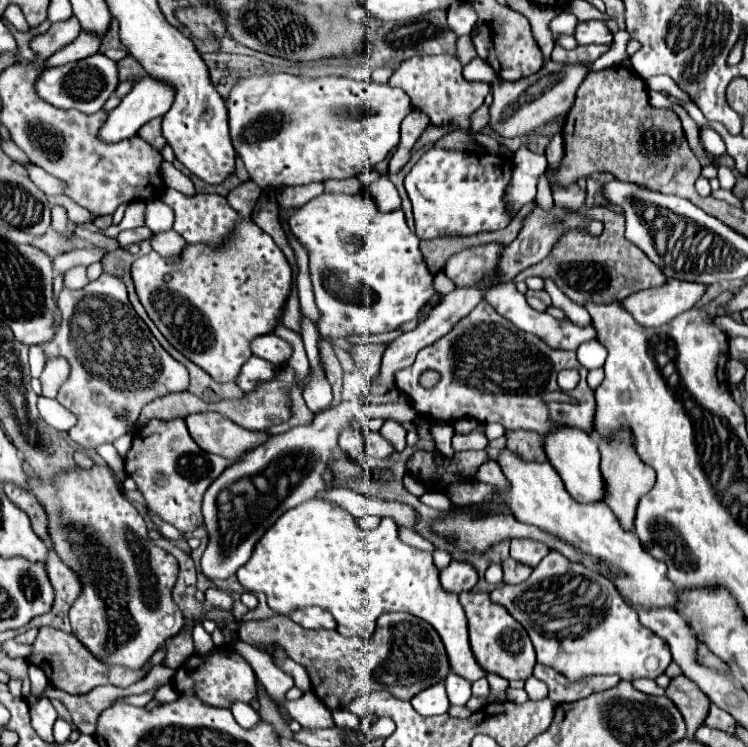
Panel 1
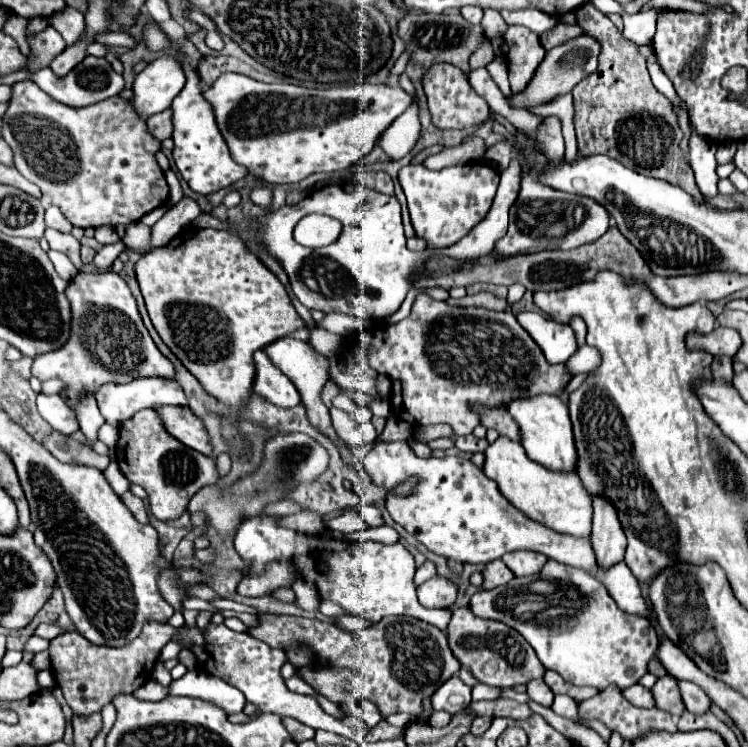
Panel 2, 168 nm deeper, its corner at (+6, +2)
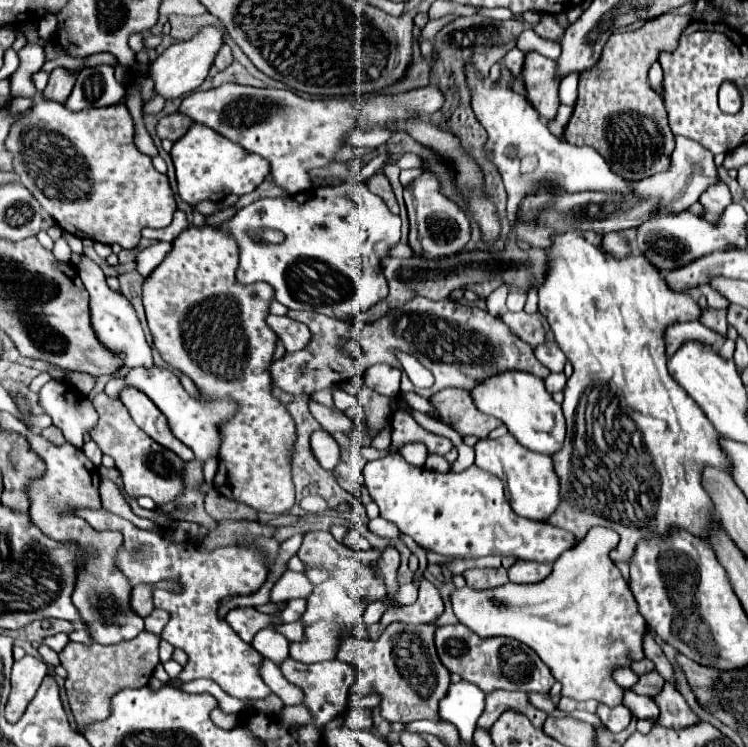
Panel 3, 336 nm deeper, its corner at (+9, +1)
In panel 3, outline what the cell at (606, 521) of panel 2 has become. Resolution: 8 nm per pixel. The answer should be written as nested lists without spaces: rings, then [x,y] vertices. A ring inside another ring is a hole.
[[[593,527],[583,543],[575,549],[565,551],[555,563],[551,575],[533,585],[517,585],[507,583],[495,589],[475,591],[471,587],[455,589],[451,593],[453,613],[479,637],[511,637],[527,647],[531,647],[543,663],[549,665],[553,677],[563,685],[561,695],[571,697],[575,701],[595,699],[607,707],[615,707],[623,703],[623,689],[611,679],[611,671],[615,667],[627,667],[631,661],[643,659],[643,635],[645,635],[645,619],[637,611],[637,603],[629,591],[627,581],[621,571],[609,559],[609,551],[619,543],[619,535],[605,527]]]

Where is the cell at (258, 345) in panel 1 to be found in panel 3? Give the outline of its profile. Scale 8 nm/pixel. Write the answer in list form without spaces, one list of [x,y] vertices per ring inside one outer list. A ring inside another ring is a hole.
[[[315,431],[311,435],[311,451],[317,459],[317,463],[331,471],[339,463],[339,445],[327,431]]]

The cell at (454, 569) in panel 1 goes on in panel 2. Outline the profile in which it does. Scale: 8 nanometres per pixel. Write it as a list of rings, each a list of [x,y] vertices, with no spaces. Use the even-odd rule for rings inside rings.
[[[434,576],[418,586],[418,600],[428,608],[450,608],[456,602],[456,596],[458,586],[444,576]]]

